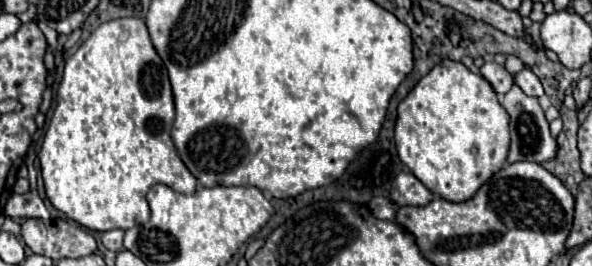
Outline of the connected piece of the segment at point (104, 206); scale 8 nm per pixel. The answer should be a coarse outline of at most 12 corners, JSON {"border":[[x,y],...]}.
{"border":[[145,21],[65,63],[39,151],[45,195],[85,229],[149,221],[197,179],[169,135]]}

